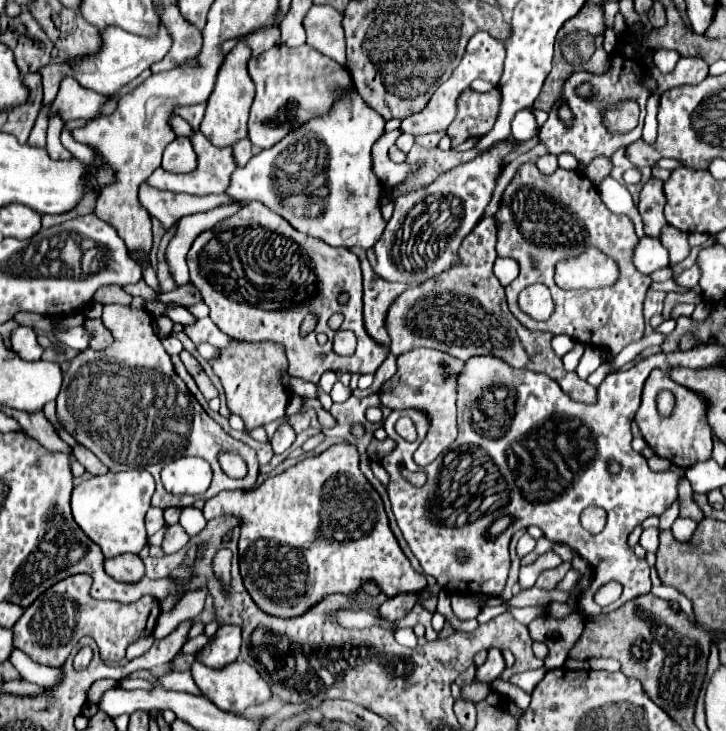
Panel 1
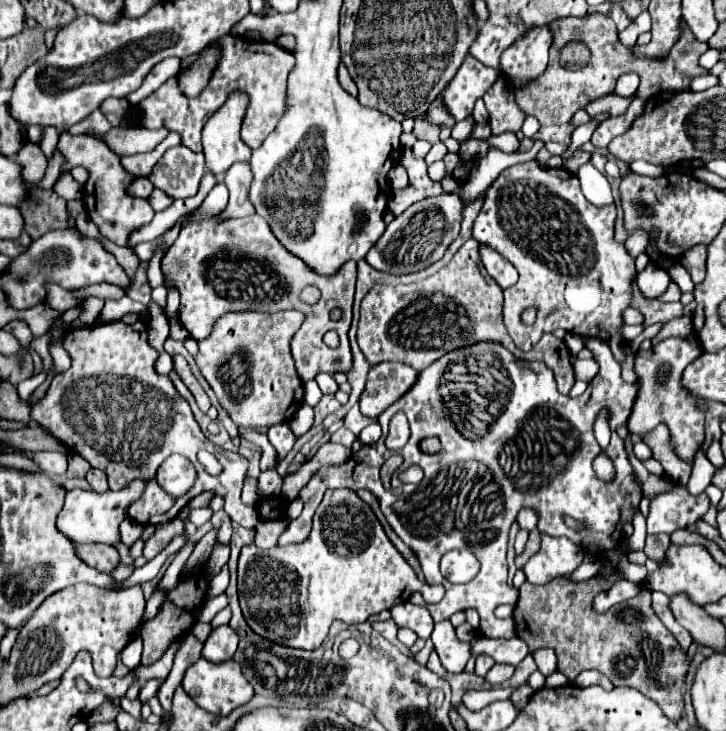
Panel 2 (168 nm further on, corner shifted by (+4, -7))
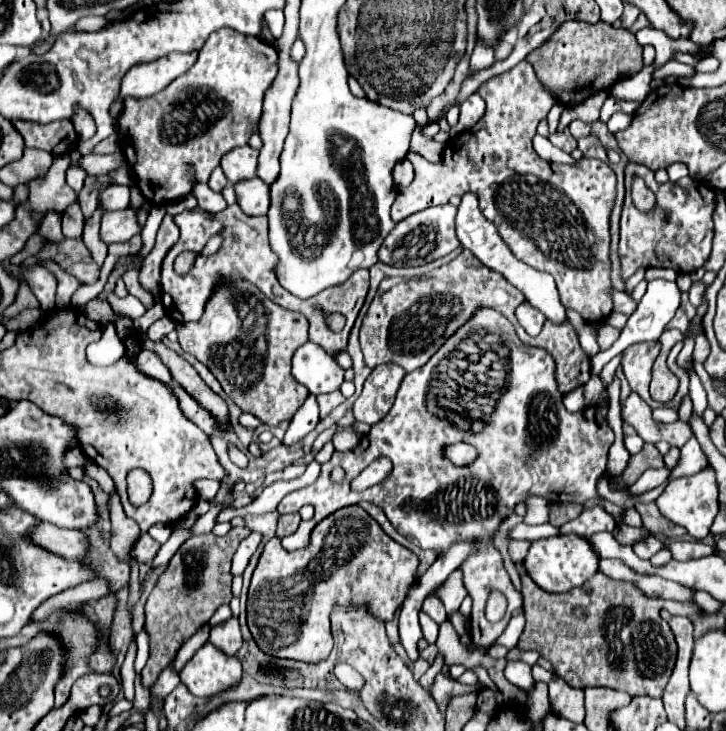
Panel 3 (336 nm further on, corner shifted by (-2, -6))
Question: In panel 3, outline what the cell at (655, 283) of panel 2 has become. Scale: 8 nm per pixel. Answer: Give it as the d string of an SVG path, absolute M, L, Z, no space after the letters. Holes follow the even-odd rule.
M652 280L648 282L648 290L644 294L644 298L640 300L638 308L634 310L634 314L628 318L624 330L620 332L620 338L612 344L612 348L592 356L592 374L600 374L600 370L618 354L622 354L622 350L626 350L626 346L634 344L634 342L650 342L650 340L658 340L666 328L666 324L674 318L676 310L680 306L680 290L676 286L676 282L666 282L666 280Z

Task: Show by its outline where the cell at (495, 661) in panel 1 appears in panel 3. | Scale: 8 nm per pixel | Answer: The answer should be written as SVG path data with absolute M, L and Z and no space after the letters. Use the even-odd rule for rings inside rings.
M508 662L504 674L506 674L508 682L512 682L514 686L518 686L520 690L524 690L524 692L532 690L534 680L532 680L532 668L530 668L530 664L526 664L526 662Z

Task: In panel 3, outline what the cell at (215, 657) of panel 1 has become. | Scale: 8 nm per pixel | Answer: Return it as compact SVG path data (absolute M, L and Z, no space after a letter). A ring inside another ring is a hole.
M230 618L222 624L216 624L210 630L210 642L216 648L222 648L224 654L234 656L242 646L242 634L240 634L240 626L238 626L238 618Z

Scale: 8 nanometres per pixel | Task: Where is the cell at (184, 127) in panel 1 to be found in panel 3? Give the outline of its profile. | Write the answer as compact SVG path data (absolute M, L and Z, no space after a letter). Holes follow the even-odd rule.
M76 106L70 120L72 120L72 124L74 124L80 140L90 140L94 136L96 126L94 126L94 118L90 118L90 112L86 112L86 110L82 110L82 108Z

